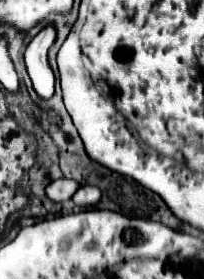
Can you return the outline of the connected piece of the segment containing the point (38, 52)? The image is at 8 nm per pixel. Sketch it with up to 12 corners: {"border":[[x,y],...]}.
{"border":[[47,25],[33,37],[25,63],[33,89],[43,99],[55,93],[47,51],[57,39]]}

